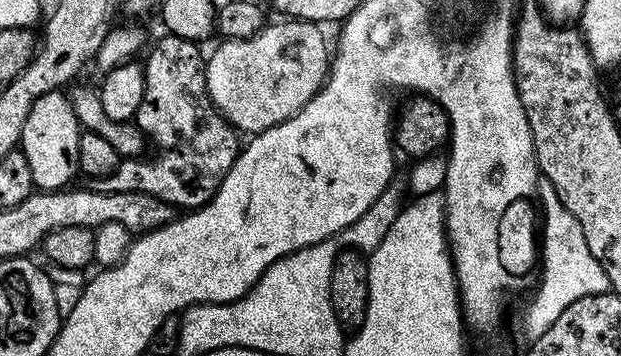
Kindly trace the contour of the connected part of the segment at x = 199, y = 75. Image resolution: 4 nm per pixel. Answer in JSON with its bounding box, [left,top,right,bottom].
[121,34,241,210]

